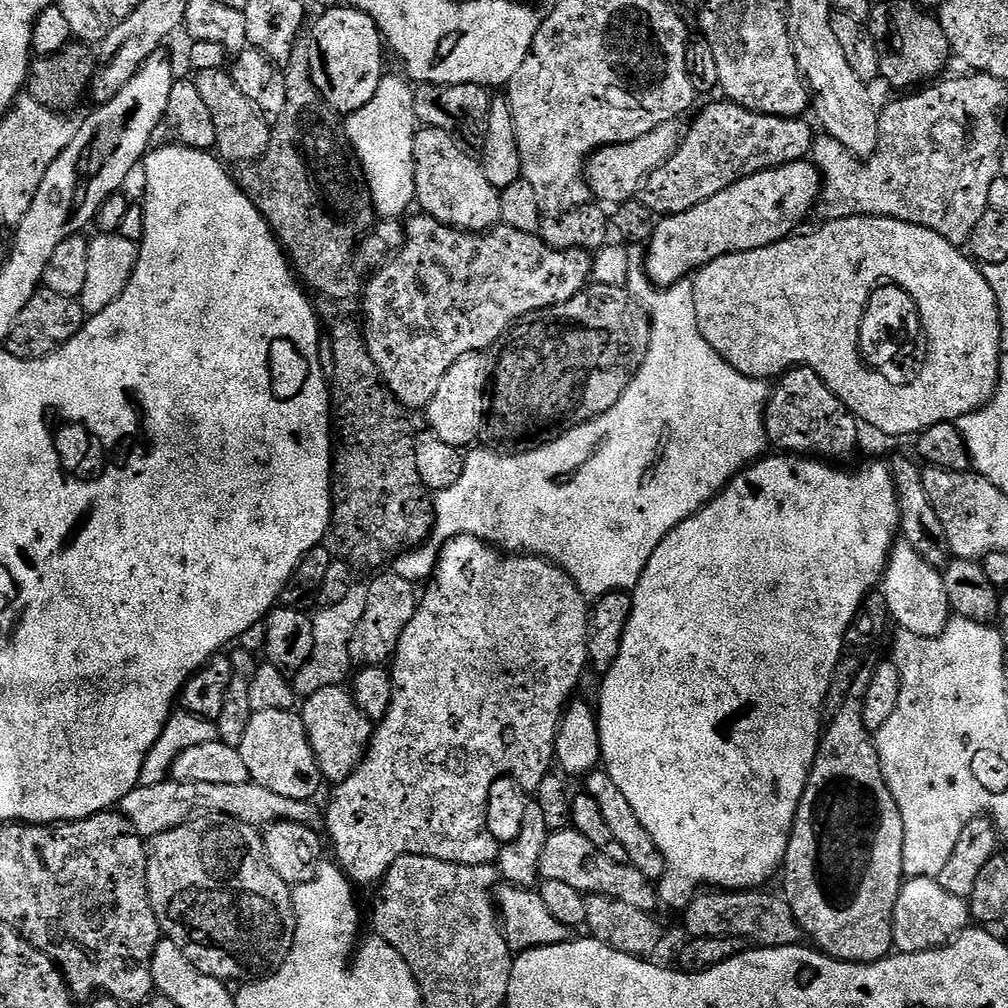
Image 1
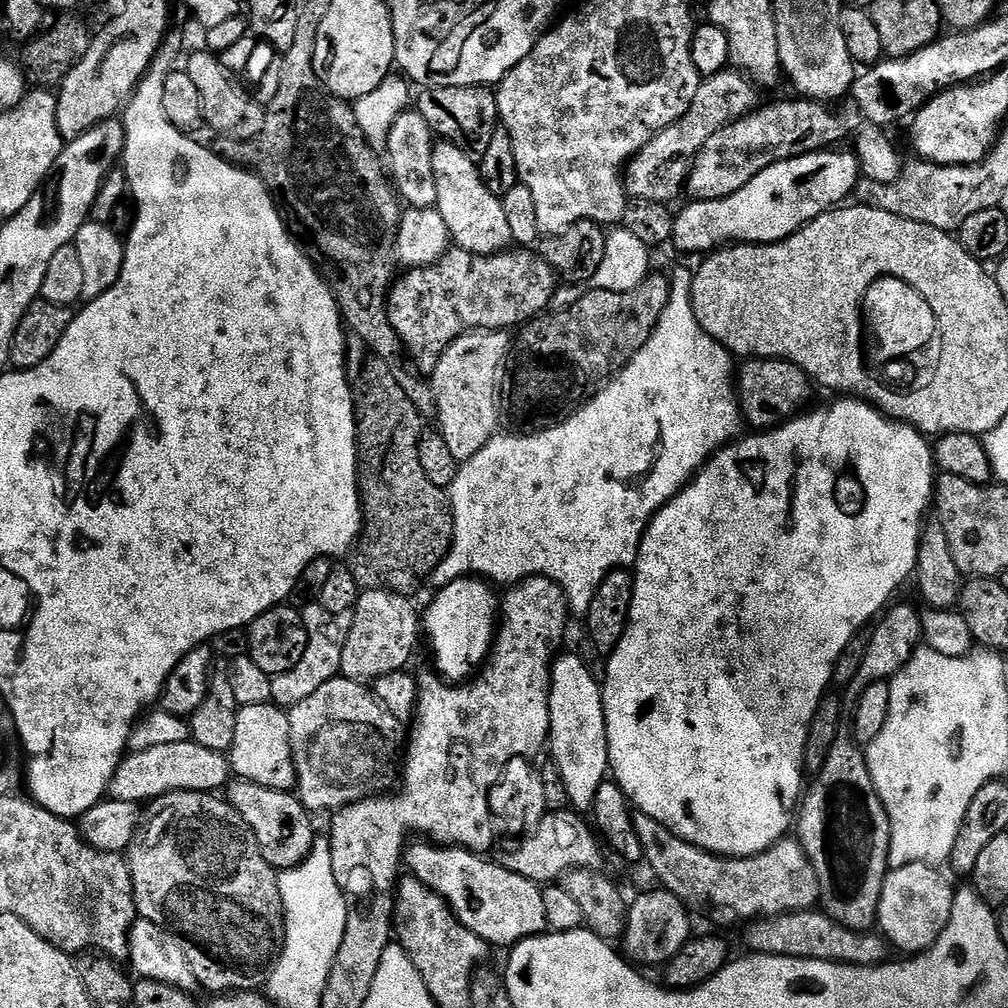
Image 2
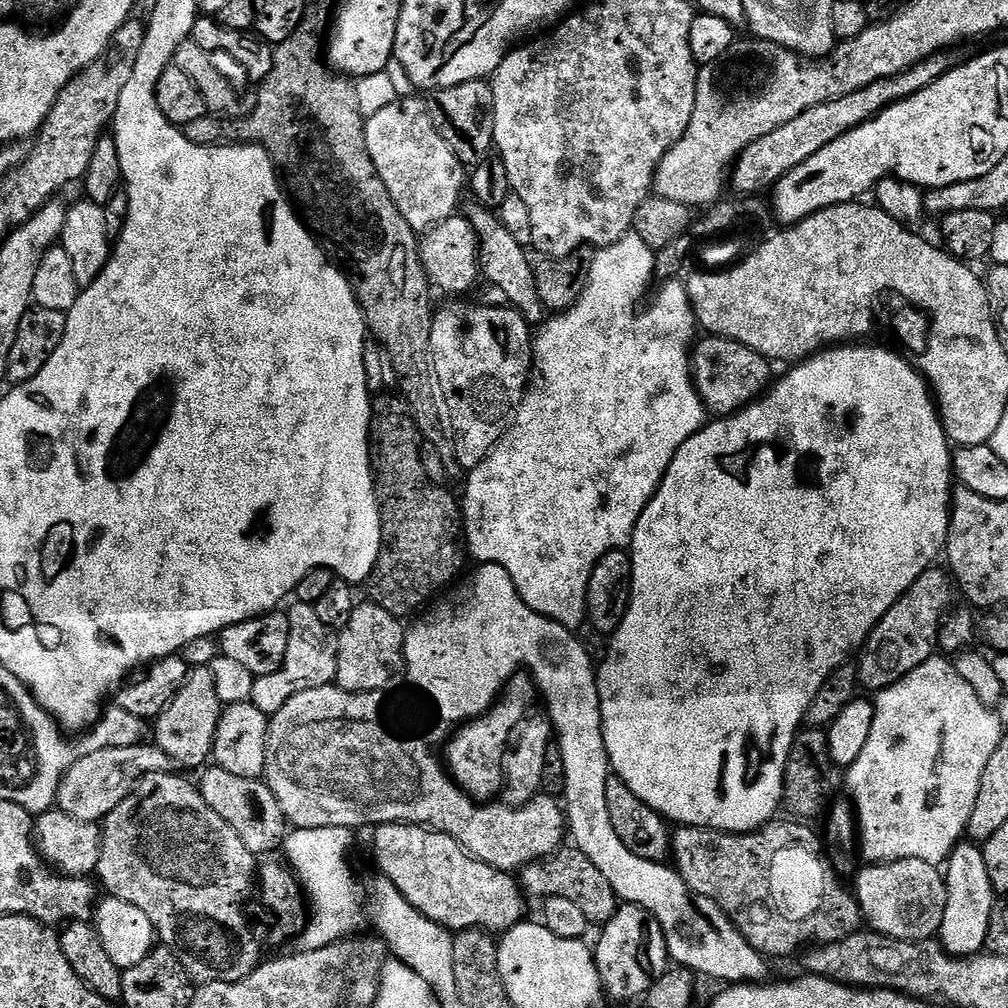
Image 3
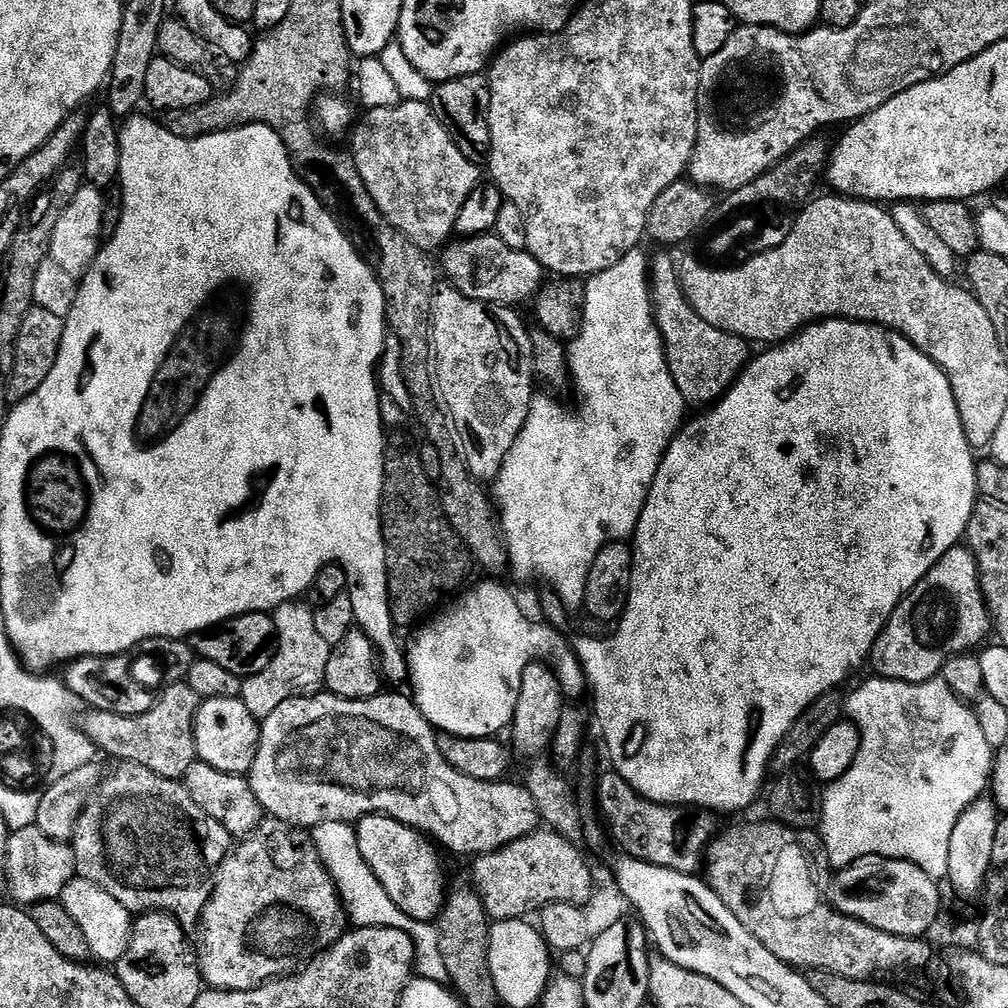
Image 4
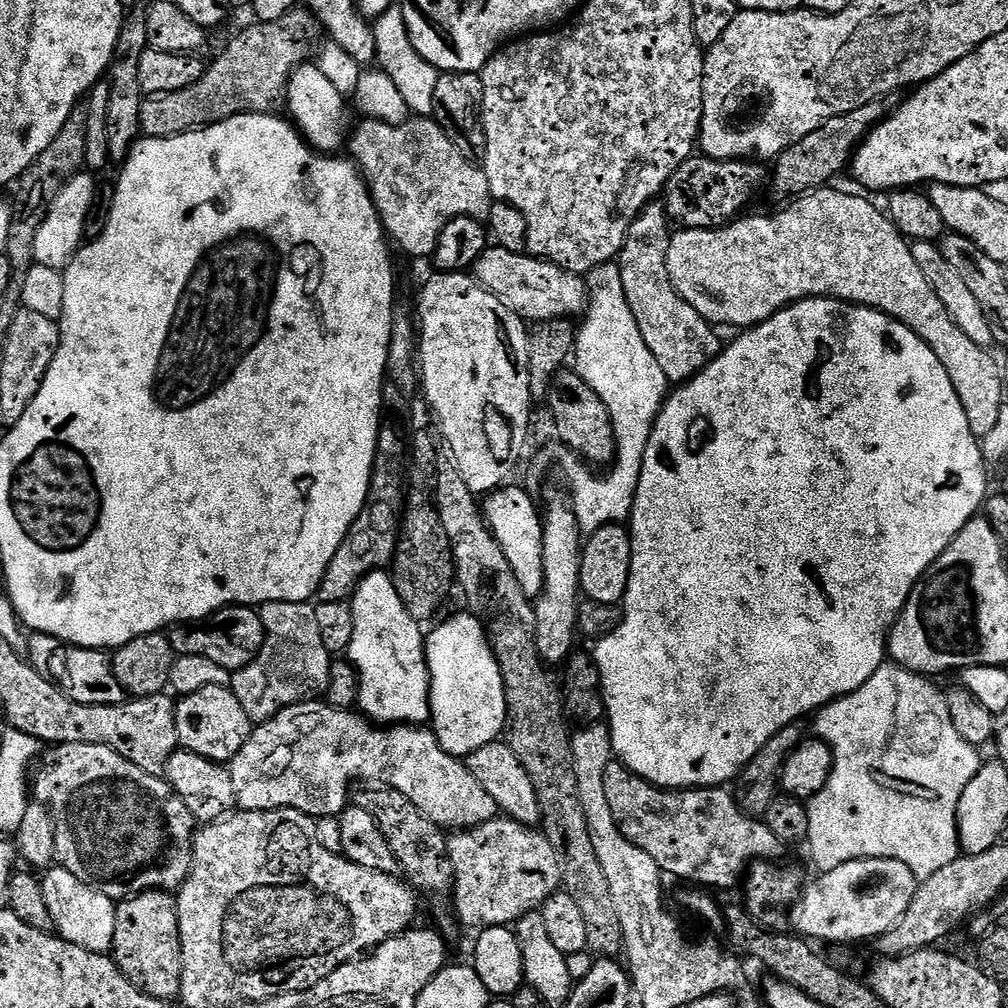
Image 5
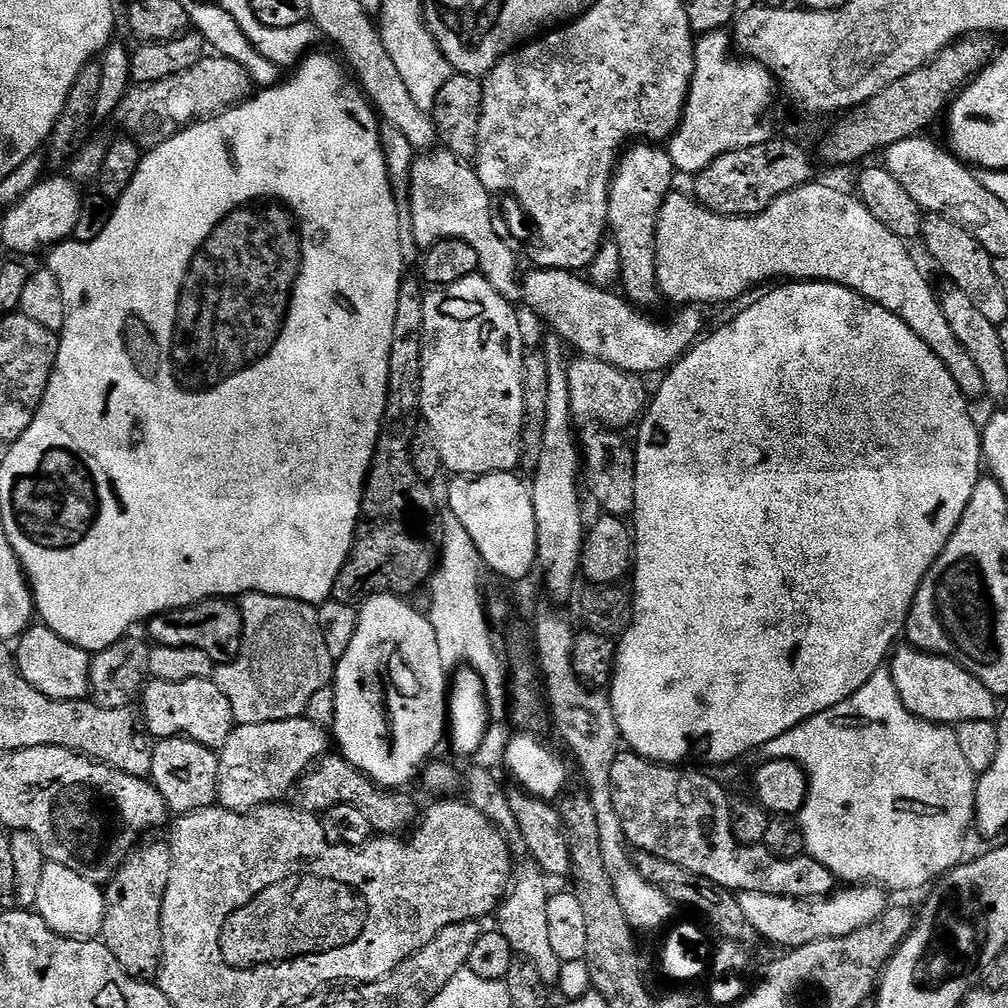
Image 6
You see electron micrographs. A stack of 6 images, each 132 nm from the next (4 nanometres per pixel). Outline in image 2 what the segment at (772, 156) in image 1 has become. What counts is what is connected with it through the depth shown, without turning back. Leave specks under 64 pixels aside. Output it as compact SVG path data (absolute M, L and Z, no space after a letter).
M807 98L784 100L781 104L768 104L757 107L755 110L727 124L702 150L696 155L692 170L688 174L686 192L692 200L717 200L726 198L750 178L762 174L770 166L783 160L798 158L802 154L823 152L831 149L844 136L844 124L831 112L829 105Z

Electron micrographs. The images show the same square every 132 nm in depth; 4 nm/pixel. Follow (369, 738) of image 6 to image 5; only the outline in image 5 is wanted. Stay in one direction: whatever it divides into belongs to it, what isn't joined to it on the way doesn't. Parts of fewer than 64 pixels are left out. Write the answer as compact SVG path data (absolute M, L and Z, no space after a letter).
M384 570L369 574L356 588L350 603L354 614L354 638L346 656L356 669L359 711L380 726L427 725L430 720L430 685L426 636L423 631L420 633L421 621L412 617L406 606L402 606L402 598L398 598L391 575Z

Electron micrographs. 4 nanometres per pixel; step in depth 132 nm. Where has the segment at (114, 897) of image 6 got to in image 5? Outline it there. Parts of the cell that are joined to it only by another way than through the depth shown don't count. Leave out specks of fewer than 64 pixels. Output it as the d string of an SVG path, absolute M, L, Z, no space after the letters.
M168 890L140 892L116 905L114 942L110 953L120 972L150 998L175 1001L182 986L182 950L176 896Z

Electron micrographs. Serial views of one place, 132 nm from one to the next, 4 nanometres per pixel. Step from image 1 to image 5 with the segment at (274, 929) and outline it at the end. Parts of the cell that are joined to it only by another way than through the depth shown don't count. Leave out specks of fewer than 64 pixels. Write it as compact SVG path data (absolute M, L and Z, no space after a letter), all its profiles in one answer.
M58 744L55 745L54 750L49 752L52 753L49 754L48 760L52 764L46 765L37 776L35 773L34 796L37 801L43 802L48 811L52 813L52 823L56 826L54 830L55 863L61 868L70 870L70 874L74 874L74 878L78 878L86 886L106 894L110 899L117 902L127 900L128 897L136 896L140 892L180 889L192 869L192 841L196 838L198 821L192 817L190 810L186 810L186 802L182 802L182 798L176 796L167 779L146 774L146 770L138 770L138 766L134 766L134 762L122 758L122 754L110 750L110 746L102 746L101 744Z

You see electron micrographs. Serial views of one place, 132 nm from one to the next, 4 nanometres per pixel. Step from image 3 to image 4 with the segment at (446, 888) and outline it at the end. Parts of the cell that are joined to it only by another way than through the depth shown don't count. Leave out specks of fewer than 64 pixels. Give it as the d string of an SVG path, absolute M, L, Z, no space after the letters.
M366 815L354 827L358 850L374 872L374 878L382 882L386 894L390 894L390 898L394 898L396 905L406 910L410 918L435 921L444 906L446 887L444 888L444 868L440 865L441 853L433 843L415 828L389 816Z

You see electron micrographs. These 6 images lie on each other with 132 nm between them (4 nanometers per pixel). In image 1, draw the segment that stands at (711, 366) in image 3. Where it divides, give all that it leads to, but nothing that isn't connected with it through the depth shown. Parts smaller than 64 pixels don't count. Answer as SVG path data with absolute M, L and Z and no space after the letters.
M792 368L775 381L768 398L768 409L764 412L764 425L768 430L769 445L778 447L788 454L799 454L805 458L819 458L825 462L848 462L860 444L861 421L822 382L812 368Z

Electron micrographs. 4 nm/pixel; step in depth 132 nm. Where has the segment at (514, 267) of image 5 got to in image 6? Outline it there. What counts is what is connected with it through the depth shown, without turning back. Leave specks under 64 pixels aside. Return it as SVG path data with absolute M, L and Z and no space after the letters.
M537 267L522 280L523 303L528 303L546 320L552 327L549 329L569 349L577 348L575 351L579 355L593 356L595 360L606 362L623 372L634 372L641 378L647 377L647 372L667 373L705 331L704 316L700 313L703 311L699 307L681 307L673 320L651 320L647 311L637 308L623 295L615 296L612 292L566 269Z

